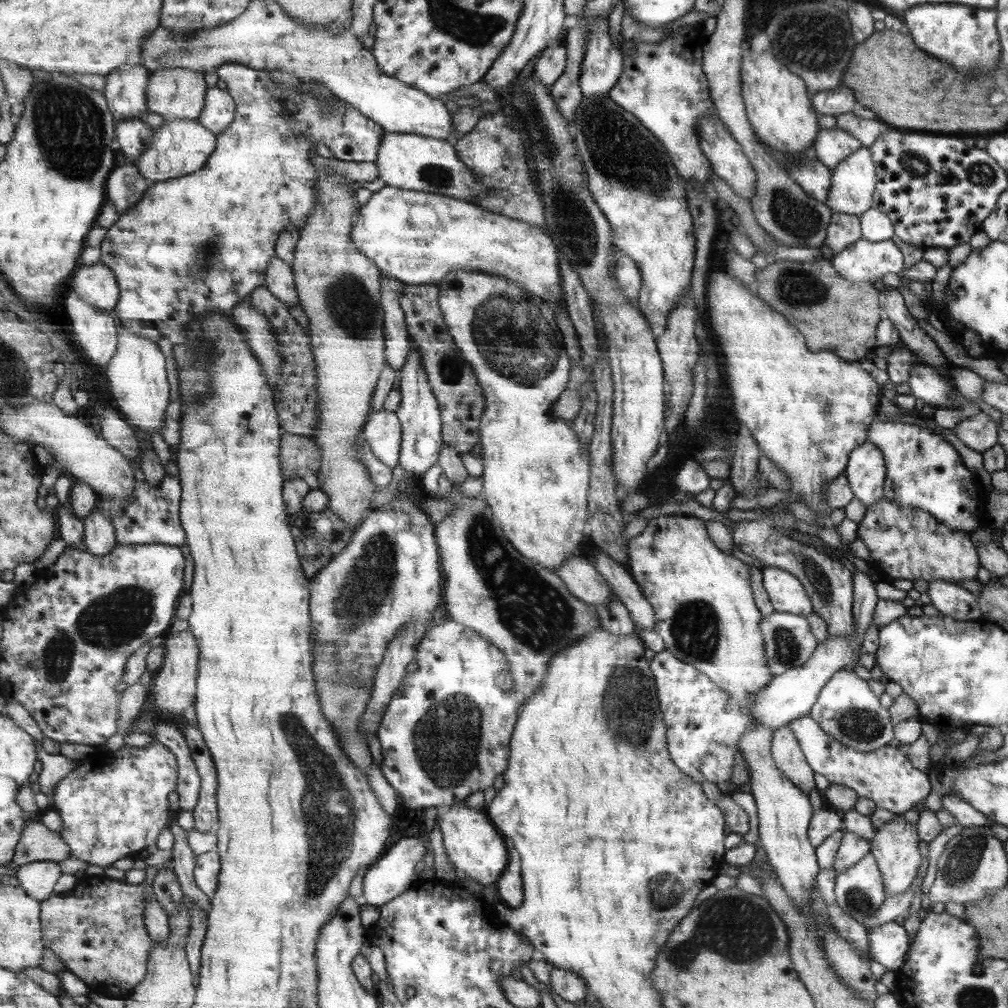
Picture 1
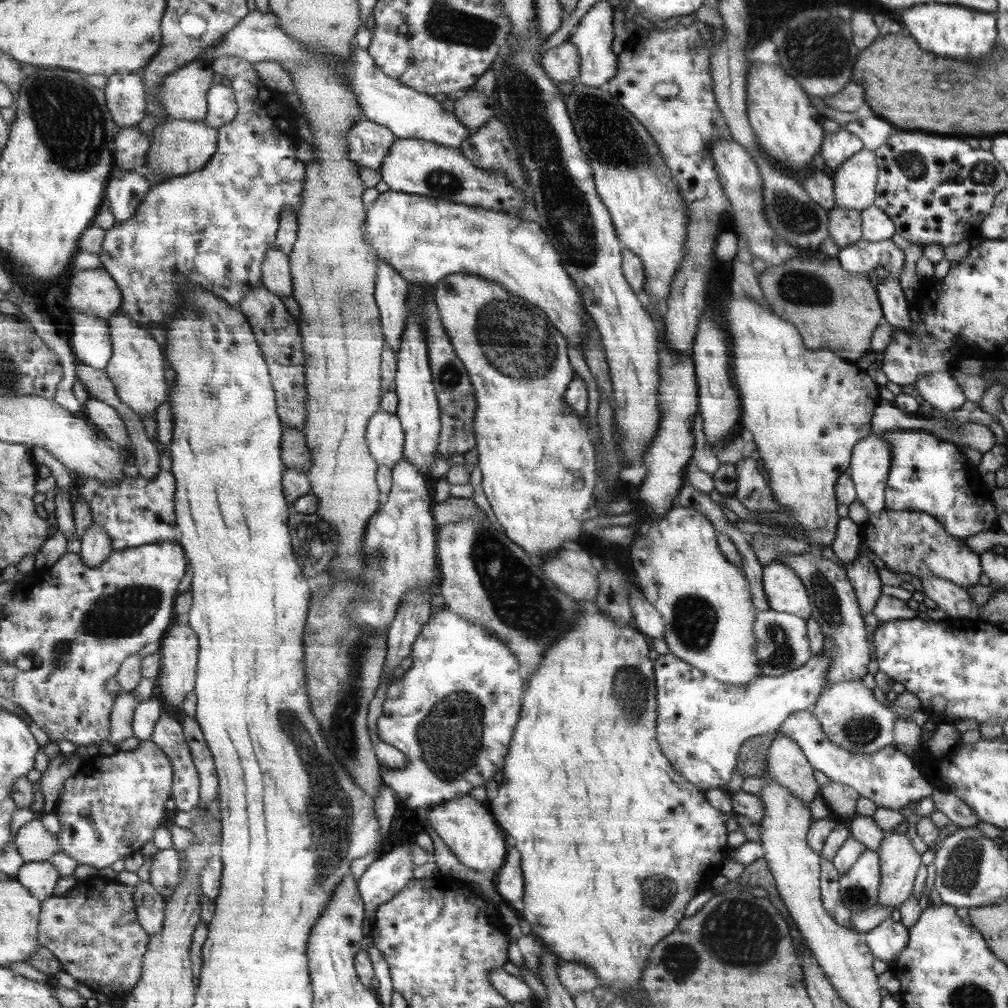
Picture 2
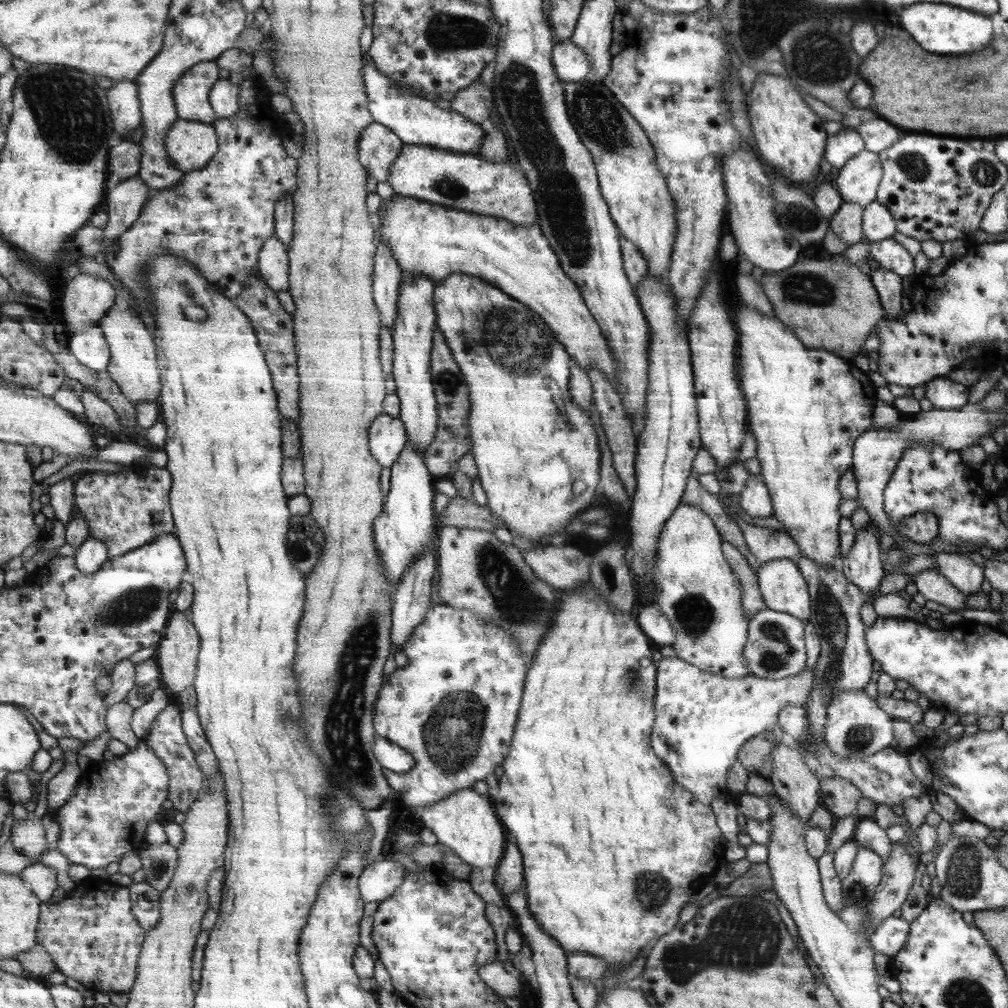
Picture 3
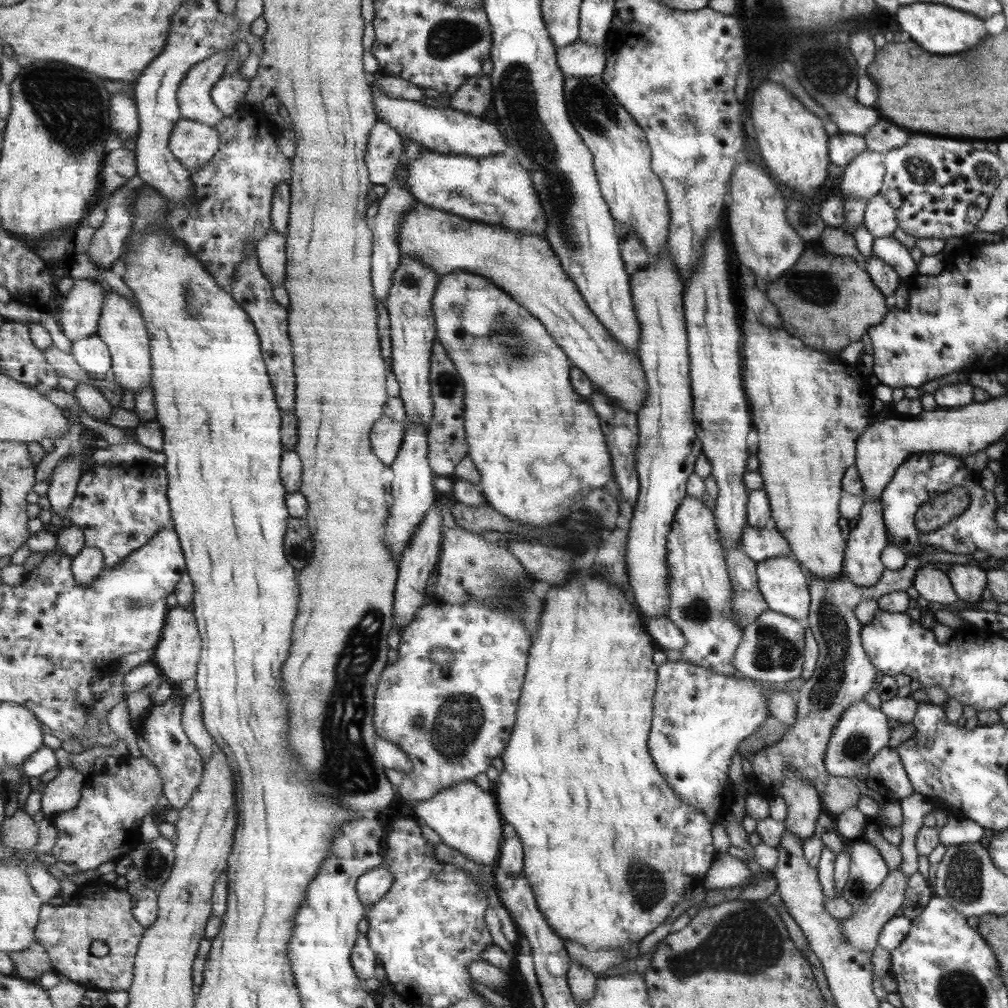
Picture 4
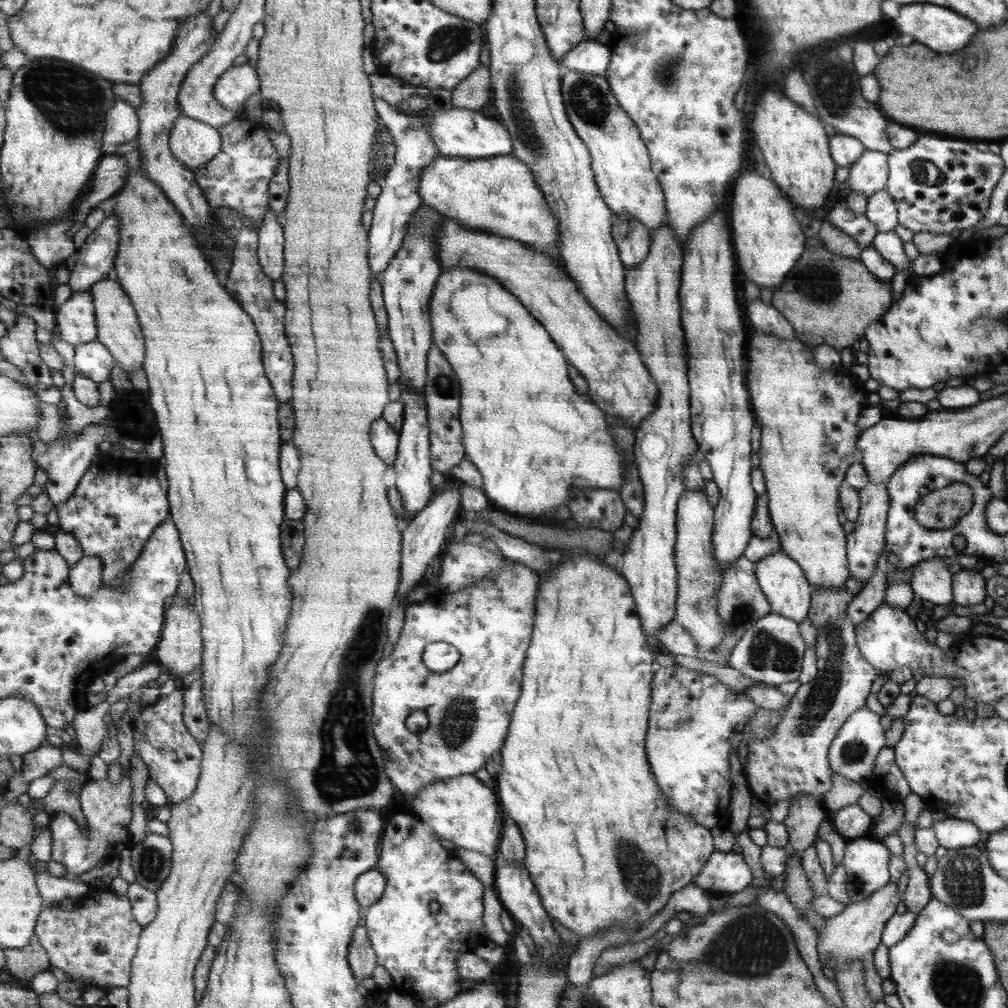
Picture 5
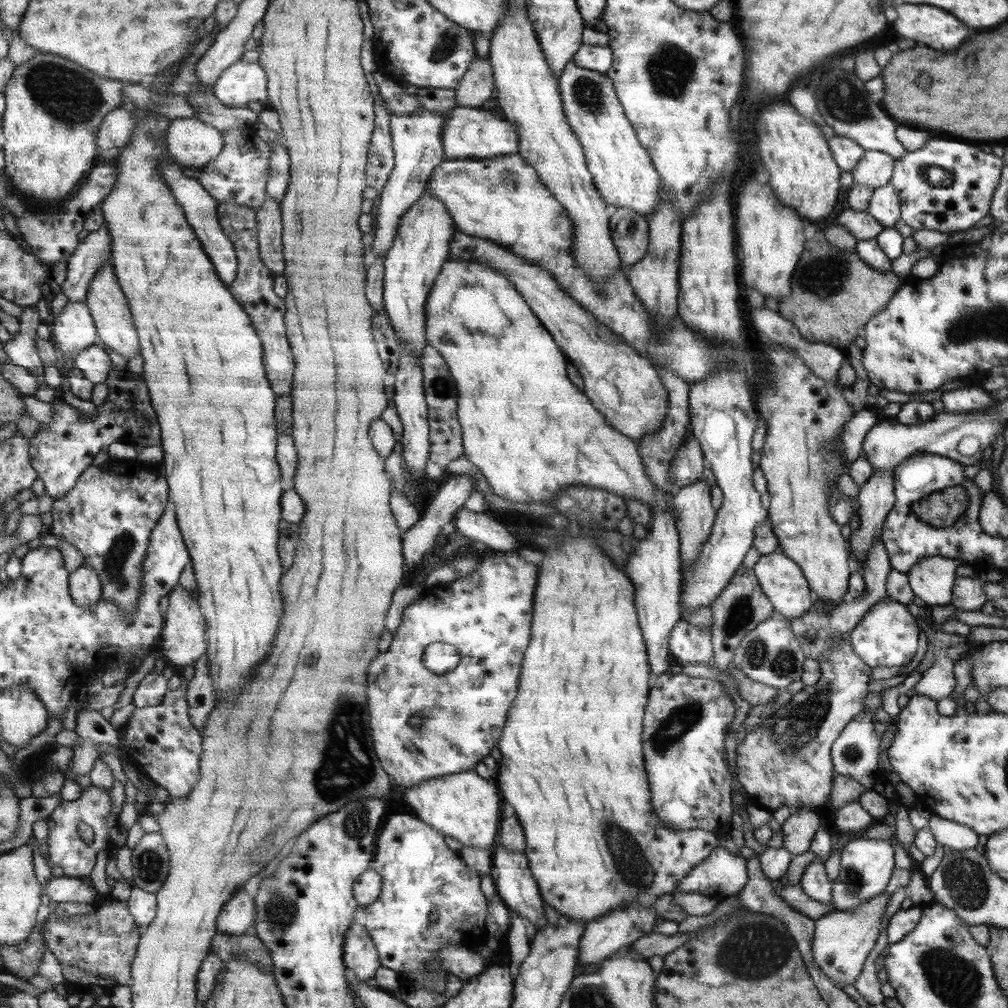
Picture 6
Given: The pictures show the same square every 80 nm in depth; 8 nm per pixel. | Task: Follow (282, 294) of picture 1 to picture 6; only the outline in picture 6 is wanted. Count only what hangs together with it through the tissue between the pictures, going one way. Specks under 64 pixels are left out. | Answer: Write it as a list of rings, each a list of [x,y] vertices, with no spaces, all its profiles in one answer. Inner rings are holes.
[[[268,196],[257,218],[259,256],[275,276],[283,275],[286,269],[286,258],[284,257],[284,222],[281,205]]]

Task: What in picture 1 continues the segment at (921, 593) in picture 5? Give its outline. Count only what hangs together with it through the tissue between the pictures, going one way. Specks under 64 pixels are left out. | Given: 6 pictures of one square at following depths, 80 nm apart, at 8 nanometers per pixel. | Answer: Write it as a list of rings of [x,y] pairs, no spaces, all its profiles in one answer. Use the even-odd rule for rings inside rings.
[[[931,580],[928,582],[927,594],[930,604],[941,615],[952,616],[957,621],[975,621],[975,618],[982,616],[977,608],[977,597],[956,583]],[[959,602],[968,604],[966,614],[957,611]]]

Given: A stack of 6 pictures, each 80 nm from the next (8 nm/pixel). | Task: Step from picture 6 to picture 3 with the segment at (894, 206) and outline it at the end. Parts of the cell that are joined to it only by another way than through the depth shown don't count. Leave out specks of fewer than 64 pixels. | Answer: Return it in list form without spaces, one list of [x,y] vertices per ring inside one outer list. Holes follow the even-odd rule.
[[[876,200],[864,206],[862,222],[863,235],[871,243],[892,238],[896,231],[896,219]]]

